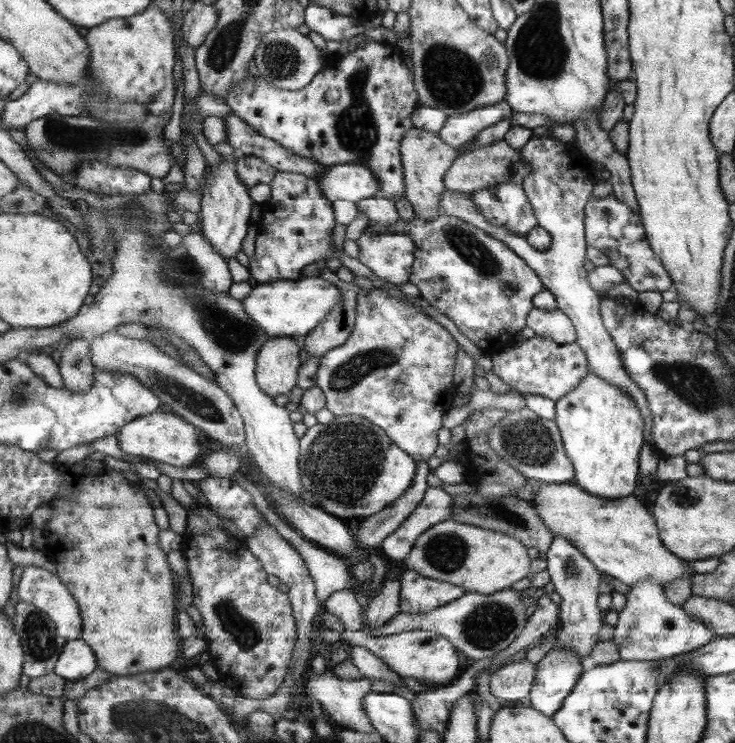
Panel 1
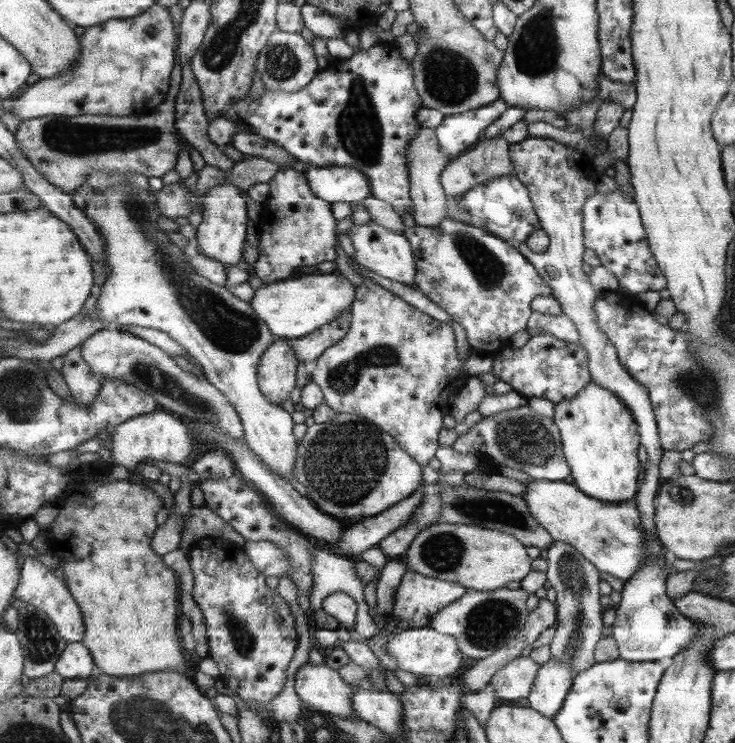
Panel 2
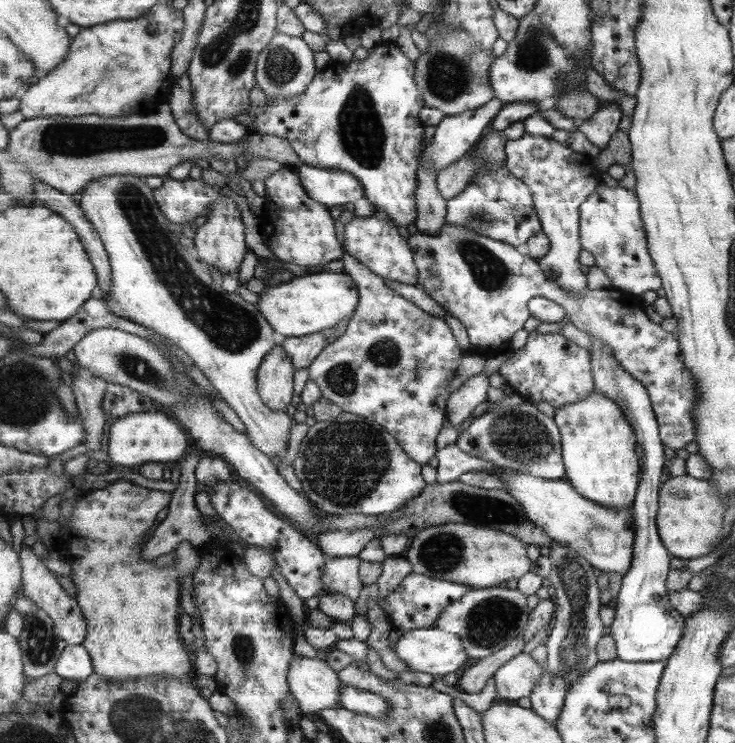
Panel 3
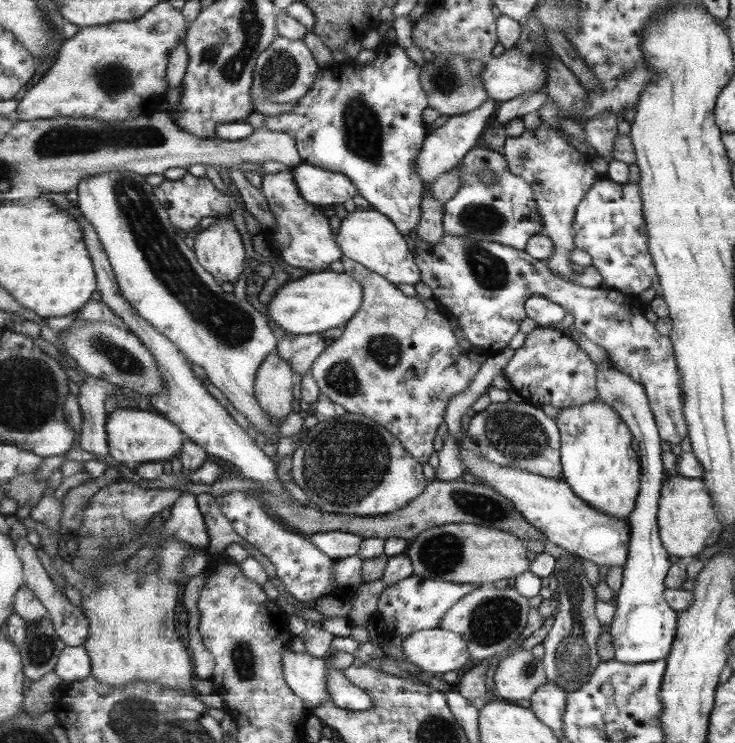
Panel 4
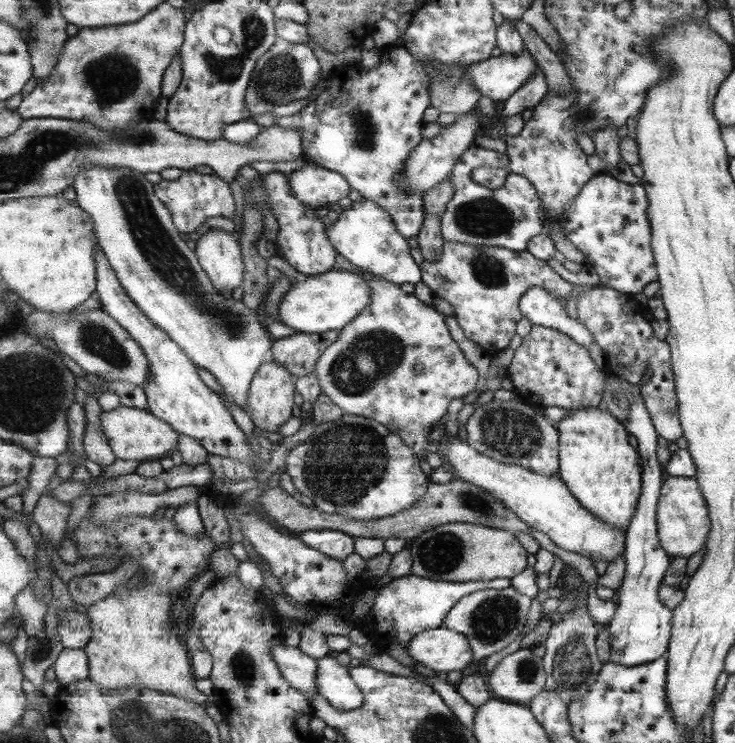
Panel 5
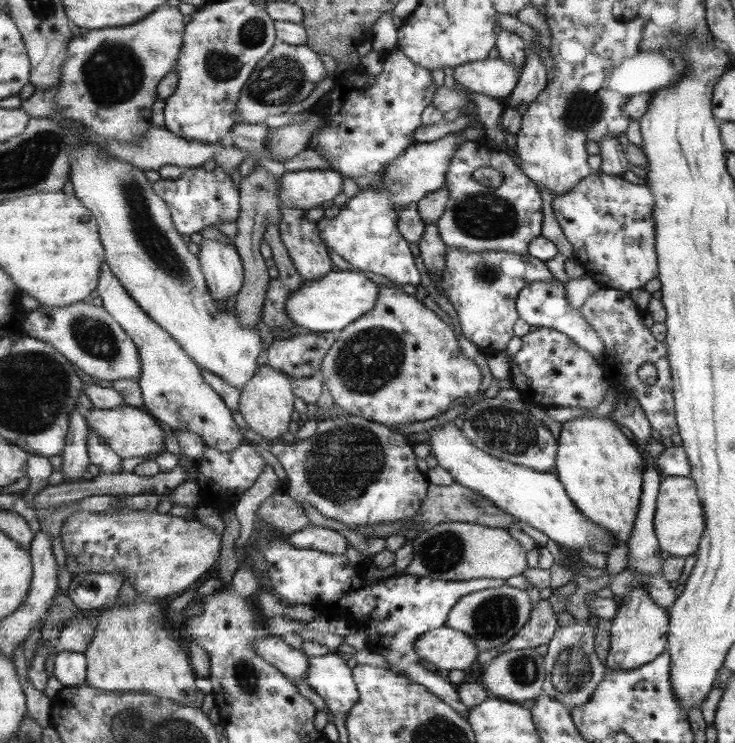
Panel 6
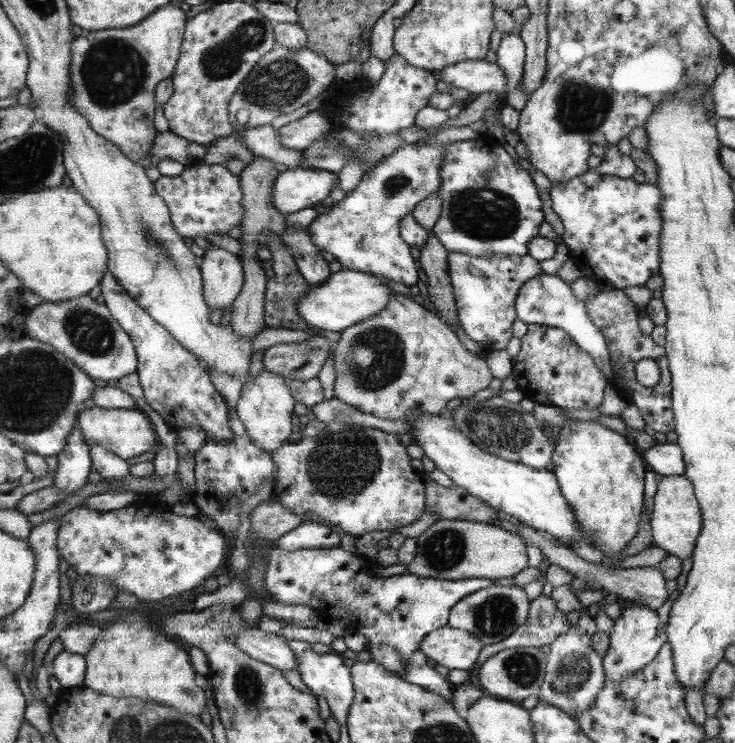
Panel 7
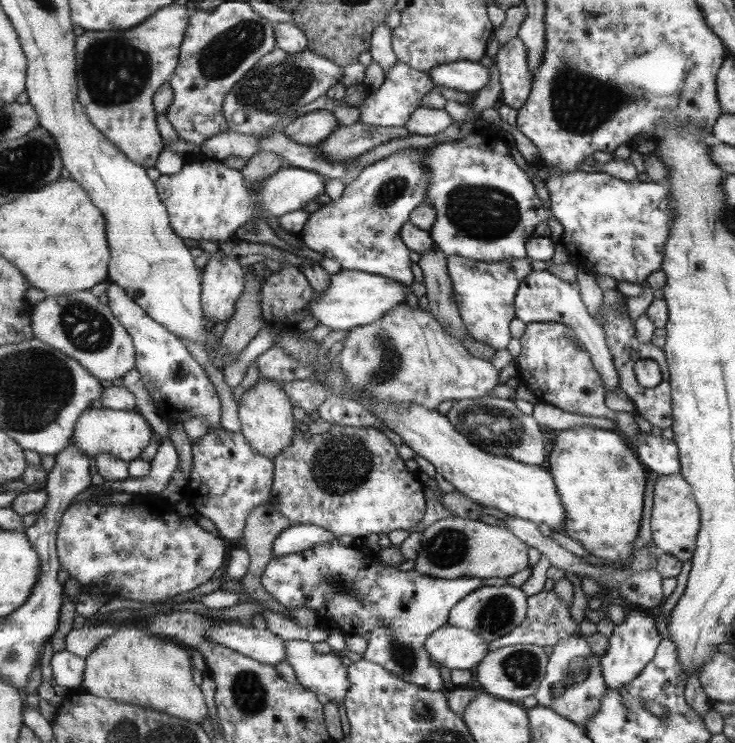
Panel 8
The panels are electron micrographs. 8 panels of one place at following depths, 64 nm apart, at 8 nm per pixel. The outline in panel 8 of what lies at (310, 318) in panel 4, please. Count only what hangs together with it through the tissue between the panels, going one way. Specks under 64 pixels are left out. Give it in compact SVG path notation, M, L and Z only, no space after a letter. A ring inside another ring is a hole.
M342 269L338 274L331 276L330 289L322 297L314 296L308 310L317 320L317 324L324 324L333 330L351 330L358 326L374 324L388 311L406 304L408 287L396 279Z

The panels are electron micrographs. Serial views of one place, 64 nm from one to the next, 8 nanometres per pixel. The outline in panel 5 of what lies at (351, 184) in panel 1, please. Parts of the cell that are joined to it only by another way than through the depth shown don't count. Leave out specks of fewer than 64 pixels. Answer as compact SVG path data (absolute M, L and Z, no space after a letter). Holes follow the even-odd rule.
M316 164L303 166L300 170L294 166L287 177L290 180L291 194L314 209L324 207L328 203L338 203L340 199L348 196L351 188L346 177Z

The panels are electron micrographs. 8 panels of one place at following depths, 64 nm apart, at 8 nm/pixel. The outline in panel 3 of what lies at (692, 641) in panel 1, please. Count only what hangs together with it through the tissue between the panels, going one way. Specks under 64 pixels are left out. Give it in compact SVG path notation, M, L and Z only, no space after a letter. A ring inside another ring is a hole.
M526 132L518 140L507 139L506 153L505 165L507 169L513 172L516 178L523 180L530 186L530 197L537 202L537 212L541 215L542 223L550 242L548 255L540 257L540 259L533 259L540 264L540 268L543 268L544 274L548 279L557 280L568 294L584 294L589 289L586 281L587 276L580 270L582 264L579 258L580 252L582 252L582 245L580 245L579 207L582 206L583 202L599 185L598 178L594 176L594 170L588 164L582 164L580 160L566 160L566 158L582 158L582 156L576 154L568 145L543 135L534 135ZM591 338L591 367L595 380L595 390L607 396L619 405L627 417L628 424L635 429L643 455L643 478L640 479L638 494L632 513L635 517L634 560L623 574L623 581L618 596L615 598L615 617L609 626L609 632L615 640L617 658L628 662L656 662L670 658L680 640L683 638L683 617L672 608L667 596L667 576L671 572L671 553L663 544L659 535L659 492L667 479L664 456L664 445L659 436L659 421L651 405L651 395L647 387L624 371L623 366L616 361L612 349L599 338Z

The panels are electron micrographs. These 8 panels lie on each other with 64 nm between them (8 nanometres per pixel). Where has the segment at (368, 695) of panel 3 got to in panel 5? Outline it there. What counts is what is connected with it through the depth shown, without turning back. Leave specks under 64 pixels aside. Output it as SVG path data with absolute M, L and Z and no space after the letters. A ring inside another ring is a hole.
M334 653L317 658L316 662L317 689L334 709L345 712L364 704L363 694L348 672L348 667L342 666Z

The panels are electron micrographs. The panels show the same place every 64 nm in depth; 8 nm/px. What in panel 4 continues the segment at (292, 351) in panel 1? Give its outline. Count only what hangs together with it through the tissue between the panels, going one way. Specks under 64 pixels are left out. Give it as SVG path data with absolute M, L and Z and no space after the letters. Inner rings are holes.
M271 352L264 360L255 380L255 399L271 420L284 420L292 412L292 376L288 361Z

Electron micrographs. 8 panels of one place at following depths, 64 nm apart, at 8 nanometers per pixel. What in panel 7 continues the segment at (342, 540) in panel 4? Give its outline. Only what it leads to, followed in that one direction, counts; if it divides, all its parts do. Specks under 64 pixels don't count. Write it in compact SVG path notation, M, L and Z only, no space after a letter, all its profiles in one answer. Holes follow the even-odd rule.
M306 520L286 532L282 538L279 538L275 547L286 552L294 552L304 549L340 546L340 535L332 528Z

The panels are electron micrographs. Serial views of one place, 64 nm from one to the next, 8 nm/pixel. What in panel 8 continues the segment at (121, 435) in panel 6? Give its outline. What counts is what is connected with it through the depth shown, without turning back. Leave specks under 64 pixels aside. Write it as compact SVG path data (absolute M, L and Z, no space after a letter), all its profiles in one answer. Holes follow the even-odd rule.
M89 408L76 421L74 430L75 445L80 452L83 452L92 460L97 454L107 452L120 460L129 462L138 459L140 453L150 444L153 431L147 419L137 411Z

